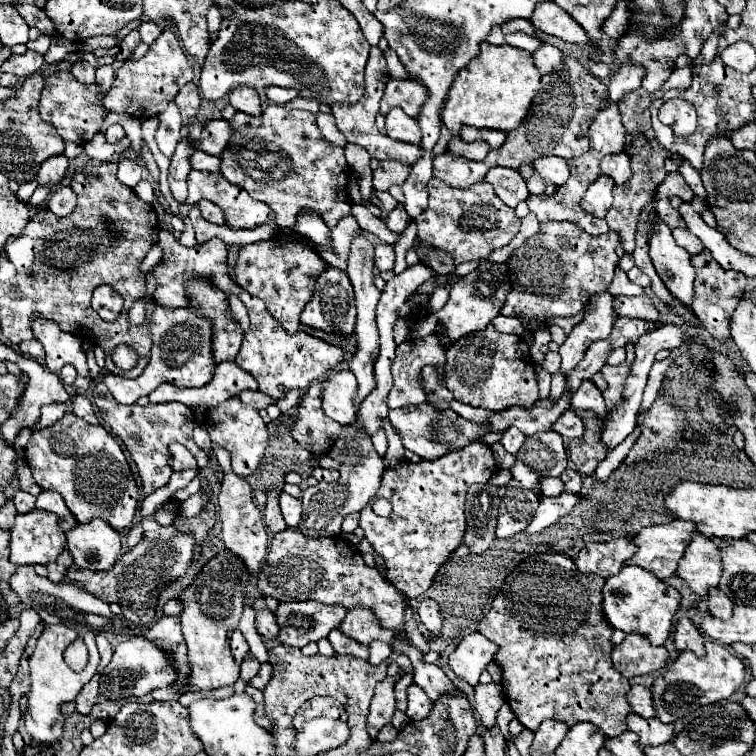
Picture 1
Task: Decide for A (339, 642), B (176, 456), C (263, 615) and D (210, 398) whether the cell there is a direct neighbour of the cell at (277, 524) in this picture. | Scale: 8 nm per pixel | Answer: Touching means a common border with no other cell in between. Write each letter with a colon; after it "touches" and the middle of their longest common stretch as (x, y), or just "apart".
A: apart
B: apart
C: apart
D: apart

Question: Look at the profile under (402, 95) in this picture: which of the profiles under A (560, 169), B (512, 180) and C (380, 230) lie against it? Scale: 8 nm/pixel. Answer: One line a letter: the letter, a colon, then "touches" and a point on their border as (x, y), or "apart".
A: apart
B: apart
C: apart

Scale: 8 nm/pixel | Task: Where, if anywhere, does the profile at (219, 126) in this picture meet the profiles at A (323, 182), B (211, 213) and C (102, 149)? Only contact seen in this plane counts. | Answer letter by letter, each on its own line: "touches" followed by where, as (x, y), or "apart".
A: touches (229, 137)
B: apart
C: apart

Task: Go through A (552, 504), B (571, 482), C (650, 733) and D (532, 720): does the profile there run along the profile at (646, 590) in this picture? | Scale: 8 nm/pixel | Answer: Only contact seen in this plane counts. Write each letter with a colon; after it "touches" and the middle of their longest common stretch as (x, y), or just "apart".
A: apart
B: apart
C: apart
D: touches (601, 607)

